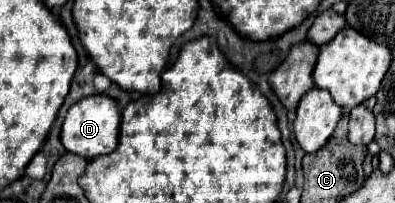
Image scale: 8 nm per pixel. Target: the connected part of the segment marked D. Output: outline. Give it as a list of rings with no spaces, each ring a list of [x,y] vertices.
[[[101,93],[83,97],[75,105],[71,105],[67,111],[67,117],[61,127],[61,143],[69,153],[77,153],[85,157],[87,161],[91,161],[93,157],[111,153],[117,147],[119,123],[121,123],[121,113],[117,109],[115,99]]]

